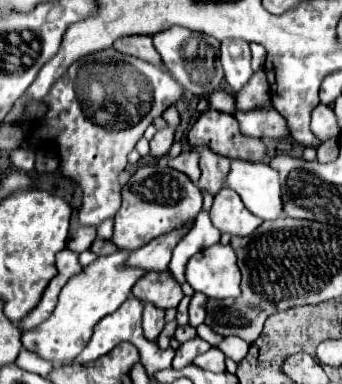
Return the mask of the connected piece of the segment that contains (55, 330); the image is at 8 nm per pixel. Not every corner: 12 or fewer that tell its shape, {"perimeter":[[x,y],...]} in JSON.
{"perimeter":[[130,249],[98,257],[60,291],[52,317],[22,333],[50,363],[76,357],[146,269]]}

